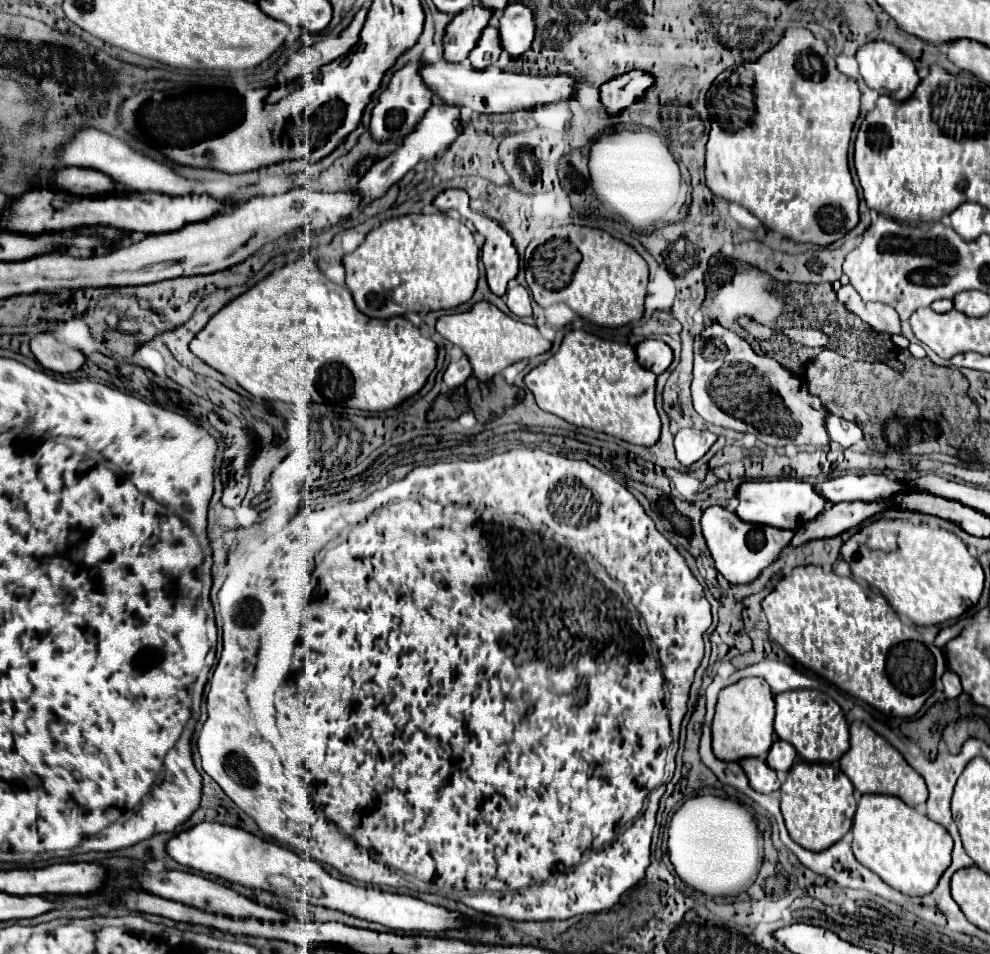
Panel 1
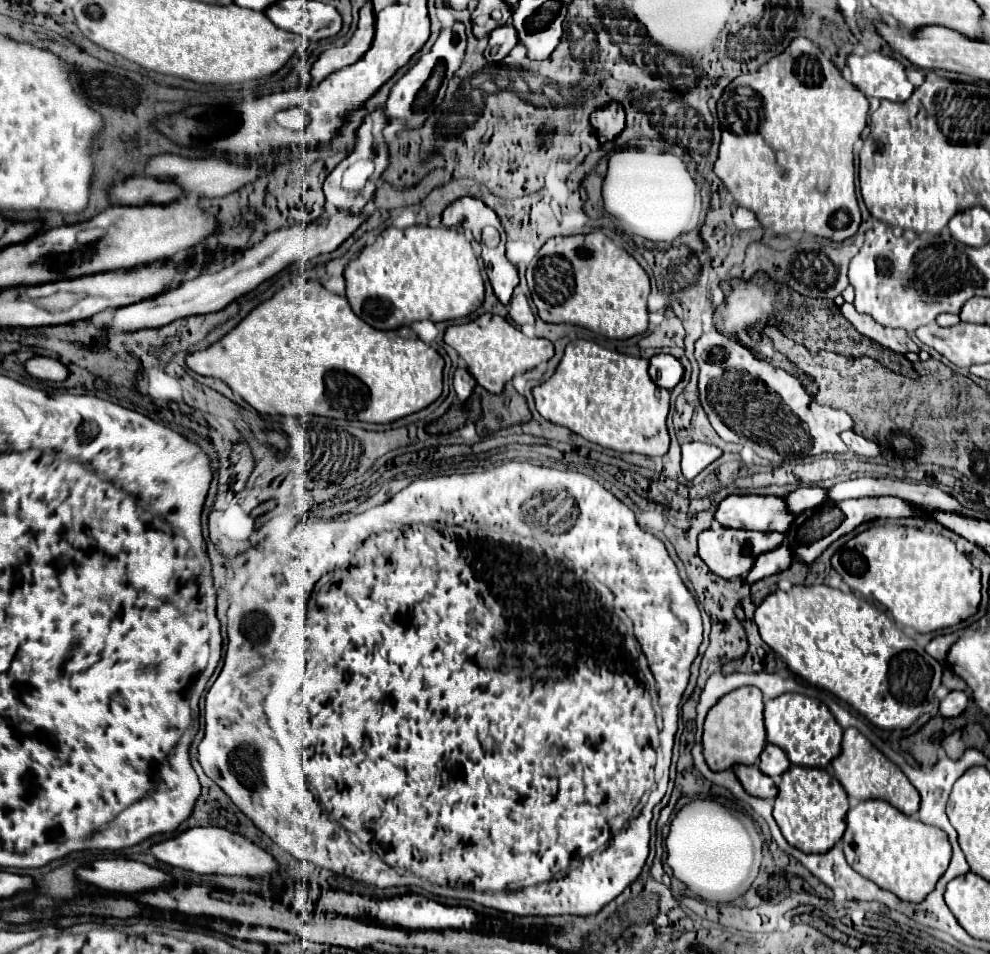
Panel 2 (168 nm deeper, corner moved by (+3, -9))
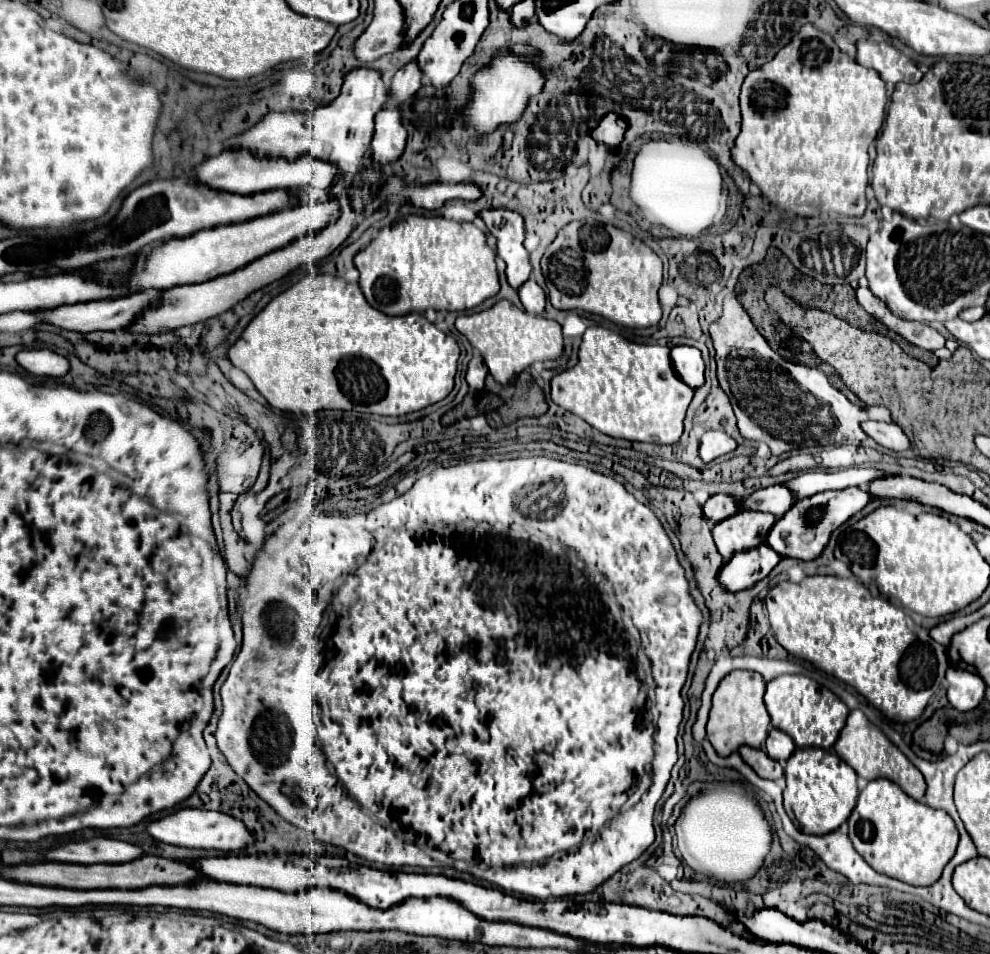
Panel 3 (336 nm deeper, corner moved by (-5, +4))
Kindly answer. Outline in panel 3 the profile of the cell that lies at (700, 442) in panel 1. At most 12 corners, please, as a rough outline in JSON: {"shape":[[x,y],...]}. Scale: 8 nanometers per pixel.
{"shape":[[709,430],[701,438],[699,458],[711,462],[737,448],[725,432]]}

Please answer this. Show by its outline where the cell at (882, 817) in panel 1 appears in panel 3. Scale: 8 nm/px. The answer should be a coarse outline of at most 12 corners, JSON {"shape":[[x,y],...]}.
{"shape":[[885,778],[847,824],[873,870],[937,882],[959,842],[947,812]]}

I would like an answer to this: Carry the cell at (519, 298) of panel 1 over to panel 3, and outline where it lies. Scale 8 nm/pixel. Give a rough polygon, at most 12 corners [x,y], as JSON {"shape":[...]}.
{"shape":[[533,278],[519,288],[525,310],[541,314],[545,292]]}

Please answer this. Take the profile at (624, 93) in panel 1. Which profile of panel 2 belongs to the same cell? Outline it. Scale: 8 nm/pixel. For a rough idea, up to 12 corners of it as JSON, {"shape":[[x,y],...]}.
{"shape":[[611,103],[591,115],[603,141],[613,141],[625,127],[625,113]]}

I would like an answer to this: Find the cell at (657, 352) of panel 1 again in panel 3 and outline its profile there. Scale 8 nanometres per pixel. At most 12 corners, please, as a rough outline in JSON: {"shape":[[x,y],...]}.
{"shape":[[673,346],[677,374],[687,386],[703,384],[705,362],[693,346]]}

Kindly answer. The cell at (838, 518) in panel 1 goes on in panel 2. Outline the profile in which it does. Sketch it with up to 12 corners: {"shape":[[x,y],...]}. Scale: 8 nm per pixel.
{"shape":[[779,545],[755,559],[745,583],[785,571],[791,565],[789,547]]}

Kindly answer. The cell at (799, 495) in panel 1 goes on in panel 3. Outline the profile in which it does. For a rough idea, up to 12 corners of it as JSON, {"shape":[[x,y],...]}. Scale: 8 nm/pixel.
{"shape":[[715,494],[703,504],[705,518],[721,522],[741,510],[741,500]]}

